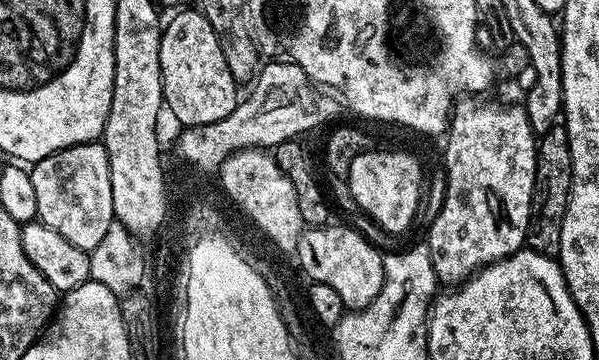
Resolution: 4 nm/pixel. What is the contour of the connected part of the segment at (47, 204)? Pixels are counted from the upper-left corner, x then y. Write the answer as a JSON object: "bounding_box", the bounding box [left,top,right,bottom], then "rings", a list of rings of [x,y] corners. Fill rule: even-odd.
{"bounding_box":[29,141,116,251],"rings":[[[89,141],[61,149],[43,161],[33,162],[29,174],[36,191],[37,220],[52,227],[52,231],[60,231],[68,243],[87,251],[94,249],[116,219],[105,144]]]}

